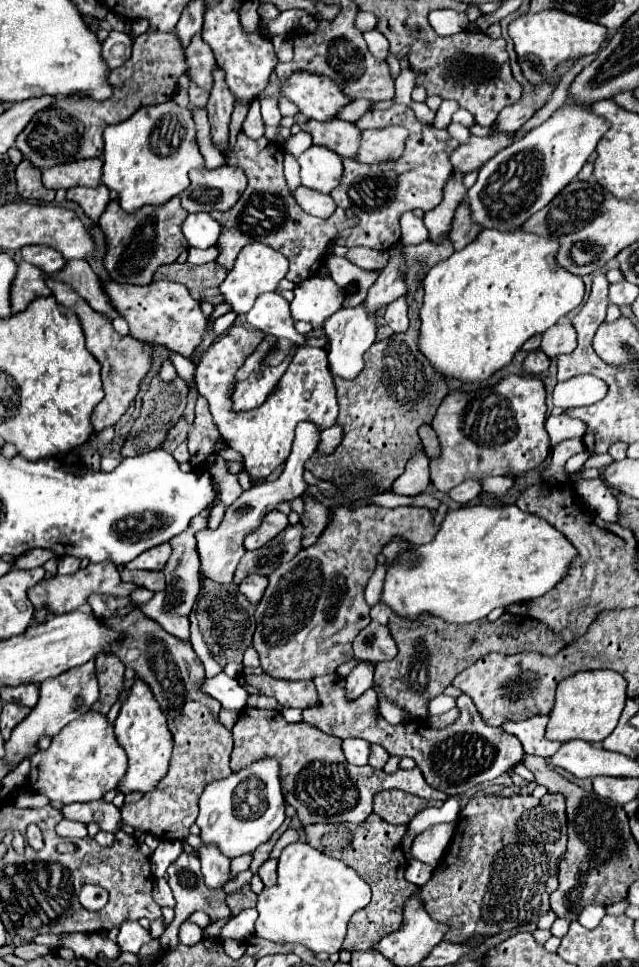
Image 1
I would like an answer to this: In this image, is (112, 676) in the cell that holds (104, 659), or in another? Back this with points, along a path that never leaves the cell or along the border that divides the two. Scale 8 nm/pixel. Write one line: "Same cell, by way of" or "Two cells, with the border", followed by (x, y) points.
Same cell, by way of (110, 668)

